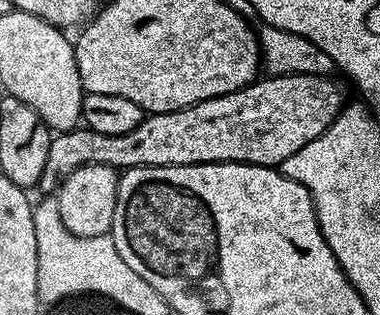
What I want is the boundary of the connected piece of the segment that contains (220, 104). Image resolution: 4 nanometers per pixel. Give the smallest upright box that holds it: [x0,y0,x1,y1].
[38,72,345,192]

